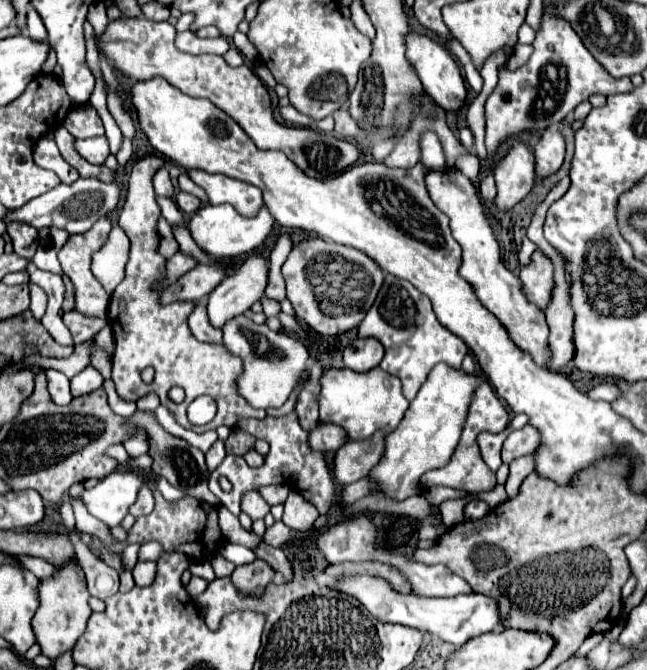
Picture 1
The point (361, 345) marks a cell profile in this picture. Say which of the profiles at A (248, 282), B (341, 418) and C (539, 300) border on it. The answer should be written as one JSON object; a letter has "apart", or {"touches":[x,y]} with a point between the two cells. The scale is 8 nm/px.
{"A":"apart","B":{"touches":[360,372]},"C":"apart"}

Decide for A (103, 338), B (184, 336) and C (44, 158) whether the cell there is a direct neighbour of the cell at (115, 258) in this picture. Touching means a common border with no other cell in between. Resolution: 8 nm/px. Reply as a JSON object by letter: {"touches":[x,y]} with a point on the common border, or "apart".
{"A":"apart","B":{"touches":[129,252]},"C":"apart"}

